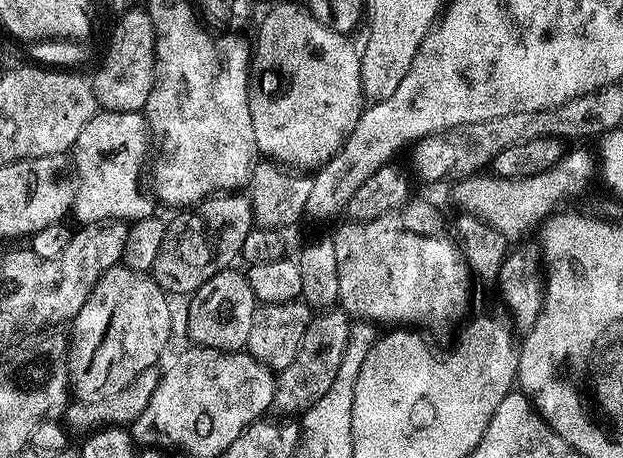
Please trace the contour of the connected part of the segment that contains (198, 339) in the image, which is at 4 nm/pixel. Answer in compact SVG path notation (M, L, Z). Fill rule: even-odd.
M230 268L211 276L207 284L203 284L191 296L189 306L189 334L197 346L206 346L216 350L244 351L249 344L251 324L255 320L258 308L255 292L251 292L251 284L244 273L237 268Z

